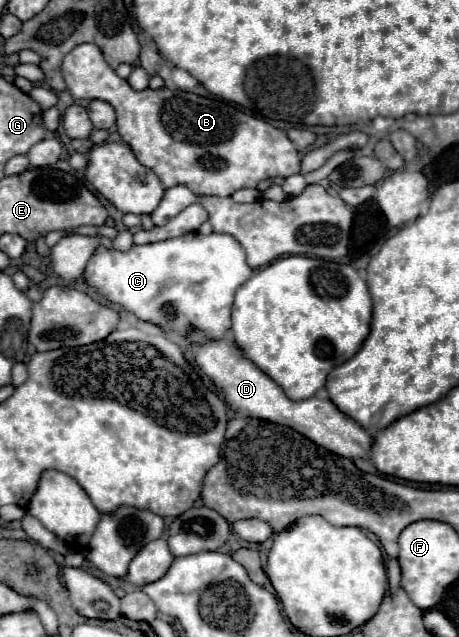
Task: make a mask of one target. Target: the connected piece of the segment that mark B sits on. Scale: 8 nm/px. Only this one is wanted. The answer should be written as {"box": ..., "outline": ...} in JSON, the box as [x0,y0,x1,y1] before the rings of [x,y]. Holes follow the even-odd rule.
{"box":[61,43,301,197],"outline":[[[93,43],[77,45],[67,53],[61,63],[61,75],[75,99],[101,99],[115,107],[123,143],[131,147],[137,161],[151,169],[165,187],[185,185],[197,195],[231,197],[243,187],[255,187],[261,179],[299,173],[301,157],[285,131],[217,97],[201,97],[165,87],[133,91],[125,79],[115,75],[105,63],[101,49]],[[167,103],[169,129],[163,113]]]}

